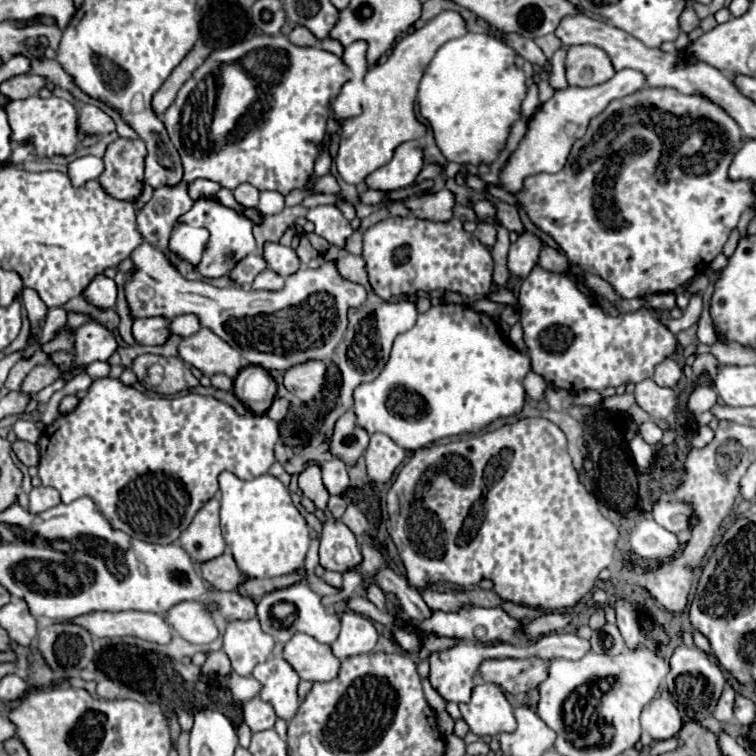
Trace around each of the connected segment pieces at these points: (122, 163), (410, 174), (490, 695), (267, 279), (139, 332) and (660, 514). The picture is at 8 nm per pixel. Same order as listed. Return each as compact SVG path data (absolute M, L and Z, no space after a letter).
M139 138L111 142L103 156L105 172L99 176L103 190L117 200L135 200L143 188L145 154L145 144Z
M407 140L395 148L393 160L367 176L373 190L399 190L411 186L423 168L423 150L417 140Z
M477 684L467 704L459 704L463 720L477 736L497 736L517 728L513 708L497 684Z
M265 270L261 272L255 282L253 282L253 290L281 290L283 288L283 282L285 278L279 276L277 272L273 270Z
M162 316L146 320L135 319L132 325L132 335L141 346L163 346L170 336L170 321Z
M661 498L655 506L653 506L653 520L657 524L661 524L663 528L671 530L671 532L679 532L689 528L689 518L693 514L693 510L683 504L683 502L669 502L667 498Z

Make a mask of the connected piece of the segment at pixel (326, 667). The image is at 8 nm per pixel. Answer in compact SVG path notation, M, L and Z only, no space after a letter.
M301 632L283 646L283 658L303 680L309 682L327 682L339 672L339 660L333 656L331 648Z

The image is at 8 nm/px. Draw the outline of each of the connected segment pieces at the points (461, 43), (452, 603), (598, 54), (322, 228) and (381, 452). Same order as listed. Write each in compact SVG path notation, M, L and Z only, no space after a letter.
M467 32L461 38L449 40L447 44L443 44L437 50L435 58L431 60L431 64L419 84L417 102L419 102L419 114L433 128L435 144L439 146L441 154L447 158L447 162L479 166L479 164L495 162L497 156L503 152L511 126L523 118L521 102L523 102L525 94L527 94L525 74L515 64L515 50L505 46L501 40L497 40L489 34Z
M431 590L423 592L423 600L431 610L443 610L443 612L455 612L455 608L463 604L461 598L451 592L431 592Z
M593 44L569 46L565 70L569 86L597 86L615 74L607 52Z
M317 206L307 212L307 220L315 224L315 234L323 236L329 244L343 246L351 236L351 224L335 206Z
M371 434L371 440L369 440L367 452L365 452L367 472L369 472L371 480L387 482L403 460L405 460L405 450L399 448L389 436Z

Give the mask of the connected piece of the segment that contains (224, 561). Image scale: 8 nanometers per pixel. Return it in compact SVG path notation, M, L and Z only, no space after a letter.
M227 550L219 558L213 558L205 564L201 564L203 578L217 590L235 590L235 584L243 584L243 580L249 580L239 572L231 552Z

